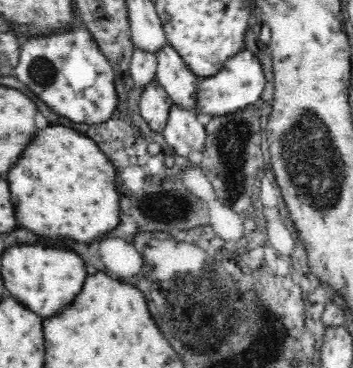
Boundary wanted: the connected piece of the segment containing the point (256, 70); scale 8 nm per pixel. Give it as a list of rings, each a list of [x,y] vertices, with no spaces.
[[[245,49],[241,53],[231,56],[223,67],[211,77],[202,78],[198,82],[198,107],[200,115],[218,116],[235,113],[245,105],[255,103],[265,90],[266,79],[263,75],[261,62],[253,52]]]

